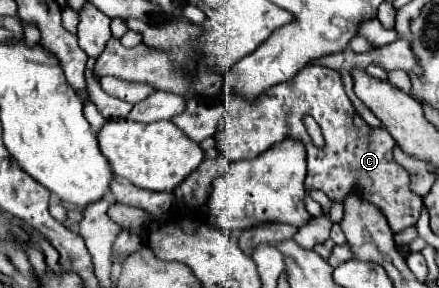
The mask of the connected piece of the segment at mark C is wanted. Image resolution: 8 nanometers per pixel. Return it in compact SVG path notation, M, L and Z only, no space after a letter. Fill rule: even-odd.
M187 54L187 62L193 62L191 70L191 90L185 94L185 100L195 96L215 98L227 102L225 129L215 134L216 148L229 160L255 158L269 144L291 136L301 140L307 148L307 190L319 188L333 200L343 200L353 188L361 186L367 200L381 208L391 230L403 232L413 226L423 210L423 202L409 188L409 174L403 166L399 166L393 158L395 140L385 128L369 128L347 98L341 78L335 70L325 66L309 64L289 82L275 84L269 92L263 92L259 98L247 100L241 96L233 96L225 84L225 74L217 72L217 68L209 68L201 64L203 58L199 54ZM305 116L313 116L323 132L323 148L317 148L307 134L303 124Z

